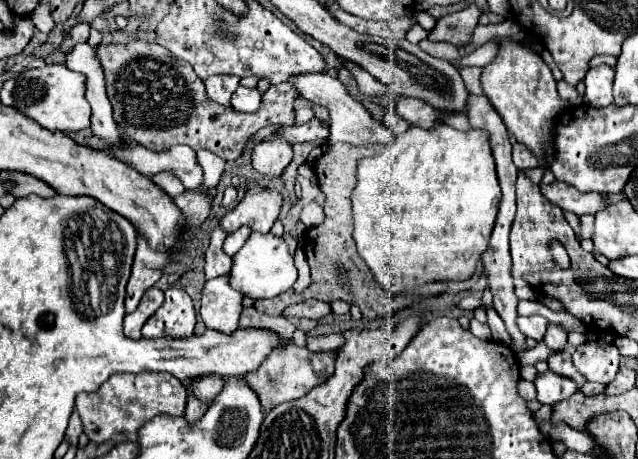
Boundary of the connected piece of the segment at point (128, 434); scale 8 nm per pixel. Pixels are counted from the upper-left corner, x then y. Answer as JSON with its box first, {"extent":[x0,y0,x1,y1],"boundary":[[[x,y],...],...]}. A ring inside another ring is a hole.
{"extent":[76,371,186,443],"boundary":[[[142,371],[142,373],[116,373],[108,381],[100,385],[94,393],[80,393],[76,397],[76,409],[80,413],[84,433],[94,443],[128,443],[138,439],[138,431],[142,425],[158,415],[172,415],[182,417],[186,409],[186,387],[180,379],[172,377],[170,373],[158,371]],[[168,381],[172,385],[170,395],[160,393],[160,383]]]}

